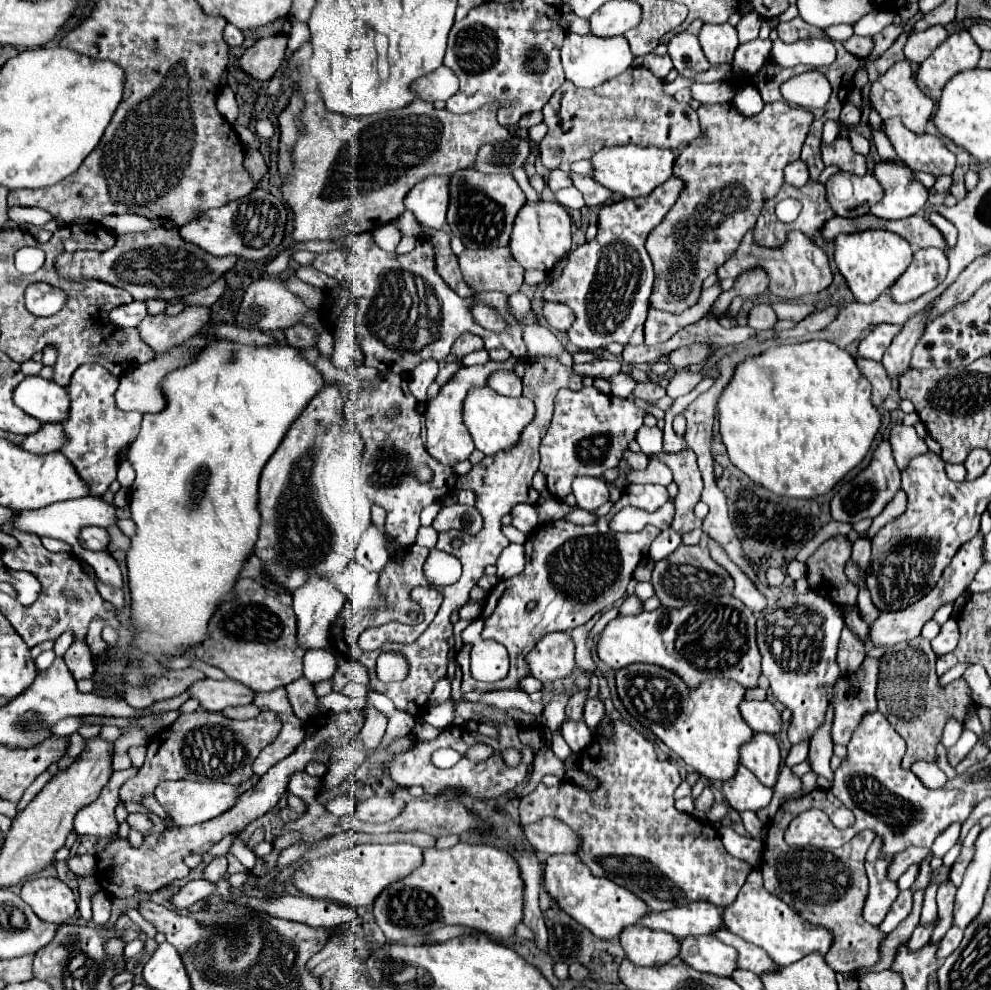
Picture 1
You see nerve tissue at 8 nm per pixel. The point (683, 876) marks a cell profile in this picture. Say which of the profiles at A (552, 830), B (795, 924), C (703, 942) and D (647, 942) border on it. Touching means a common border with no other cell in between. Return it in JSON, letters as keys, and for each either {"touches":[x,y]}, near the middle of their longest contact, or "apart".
{"A":{"touches":[564,824]},"B":{"touches":[738,891]},"C":"apart","D":"apart"}

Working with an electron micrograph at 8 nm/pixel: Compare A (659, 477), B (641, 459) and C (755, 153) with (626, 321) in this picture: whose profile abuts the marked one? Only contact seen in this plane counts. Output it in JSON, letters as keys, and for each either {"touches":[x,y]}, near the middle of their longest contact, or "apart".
{"A":"apart","B":"apart","C":{"touches":[654,228]}}

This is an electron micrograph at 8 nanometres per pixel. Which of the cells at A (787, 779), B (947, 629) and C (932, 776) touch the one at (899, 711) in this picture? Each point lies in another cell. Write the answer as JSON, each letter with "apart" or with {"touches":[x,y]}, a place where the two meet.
{"A":"apart","B":{"touches":[932,648]},"C":{"touches":[919,760]}}

